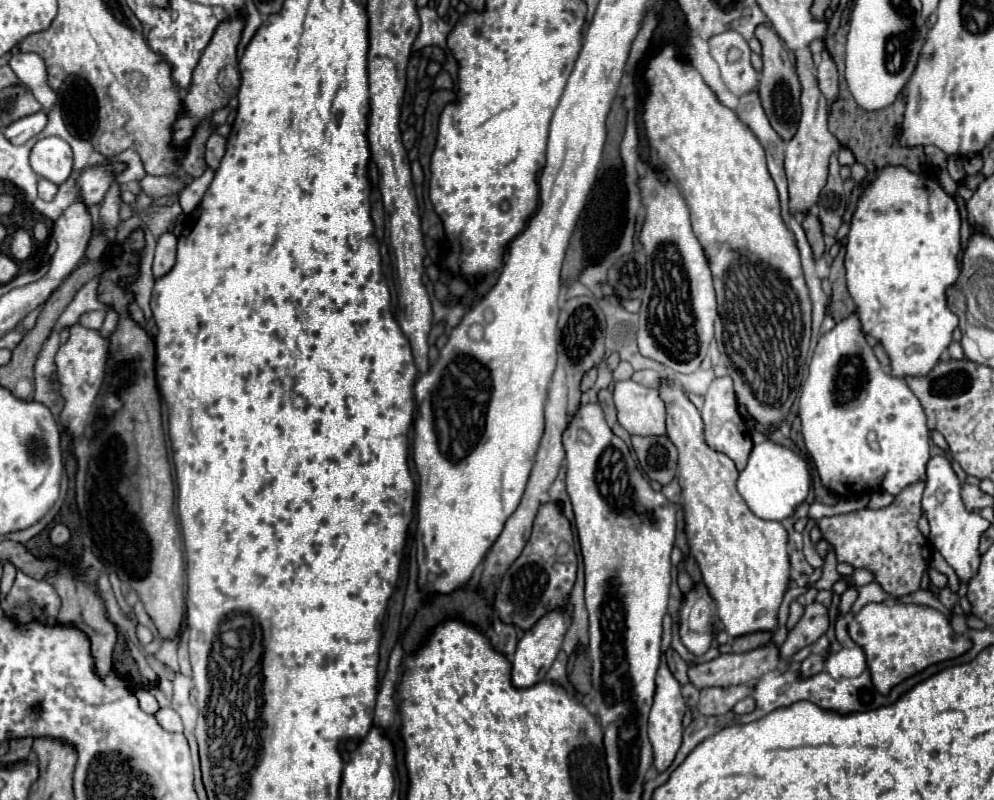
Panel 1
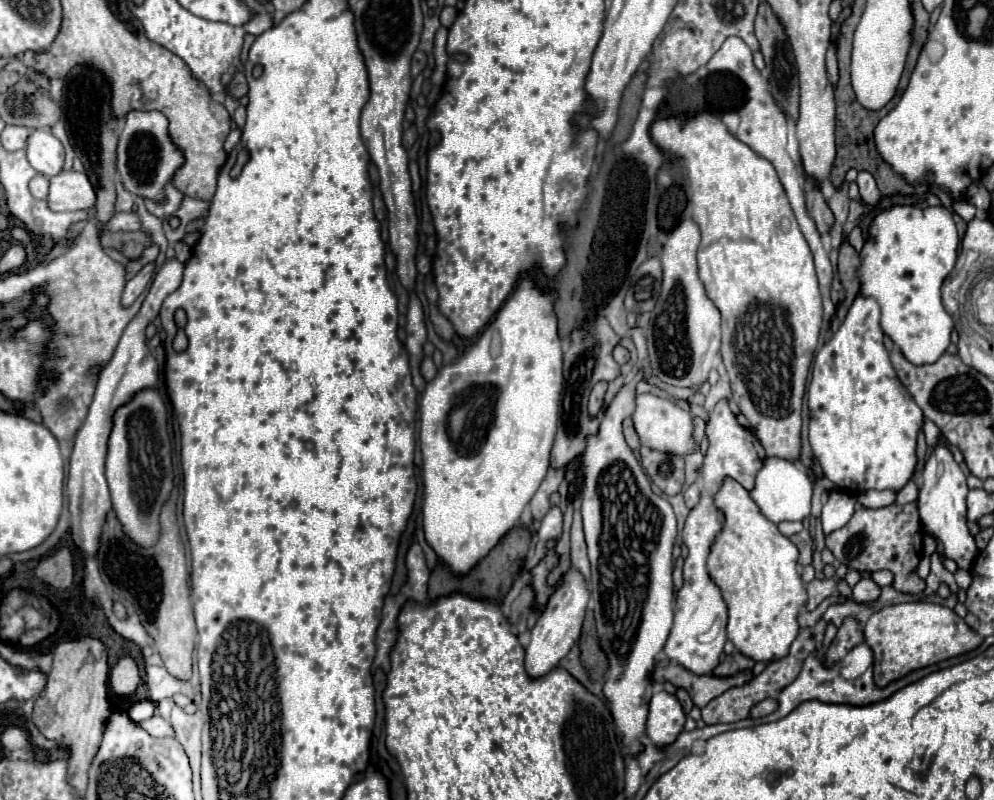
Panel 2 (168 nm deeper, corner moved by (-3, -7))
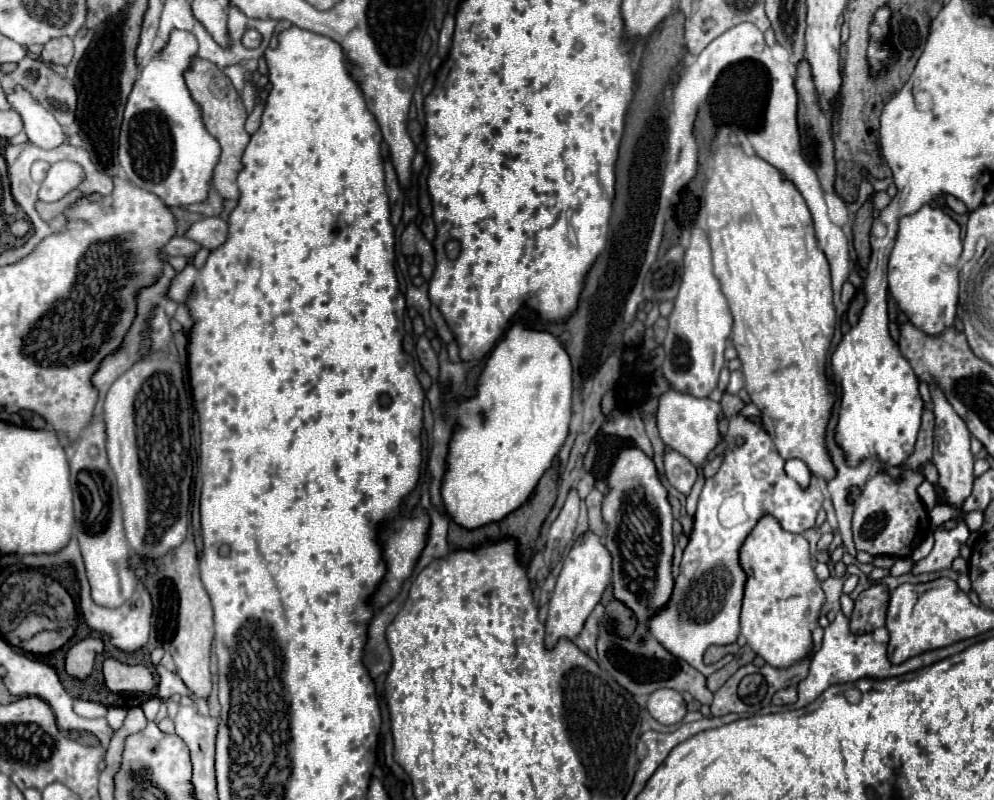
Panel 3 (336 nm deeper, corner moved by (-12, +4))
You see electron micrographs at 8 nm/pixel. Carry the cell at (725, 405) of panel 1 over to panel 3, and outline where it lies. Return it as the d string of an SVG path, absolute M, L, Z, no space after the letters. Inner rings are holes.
M739 414L731 416L727 436L731 446L723 454L725 458L719 472L707 478L701 490L693 532L683 550L681 574L675 578L671 598L647 620L649 634L657 638L667 652L685 660L703 676L711 676L733 660L733 654L729 654L715 664L705 664L703 654L709 646L733 644L739 636L739 612L747 582L747 574L739 562L739 548L745 538L763 516L773 516L781 528L791 534L803 534L813 528L823 504L817 478L811 478L809 486L803 488L785 474L785 460L779 456L771 436L761 424L741 418ZM737 436L745 436L743 446L733 444Z

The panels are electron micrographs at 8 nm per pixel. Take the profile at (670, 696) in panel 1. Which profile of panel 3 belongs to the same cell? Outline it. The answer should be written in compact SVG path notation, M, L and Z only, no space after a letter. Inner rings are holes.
M659 688L653 692L647 700L647 710L661 724L677 724L687 712L683 696L671 688Z

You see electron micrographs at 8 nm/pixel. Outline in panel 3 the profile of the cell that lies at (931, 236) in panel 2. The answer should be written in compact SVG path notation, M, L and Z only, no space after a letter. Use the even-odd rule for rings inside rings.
M923 206L919 212L903 216L899 222L897 242L889 256L889 292L899 308L909 316L909 322L931 336L953 326L961 250L961 228L941 210Z

